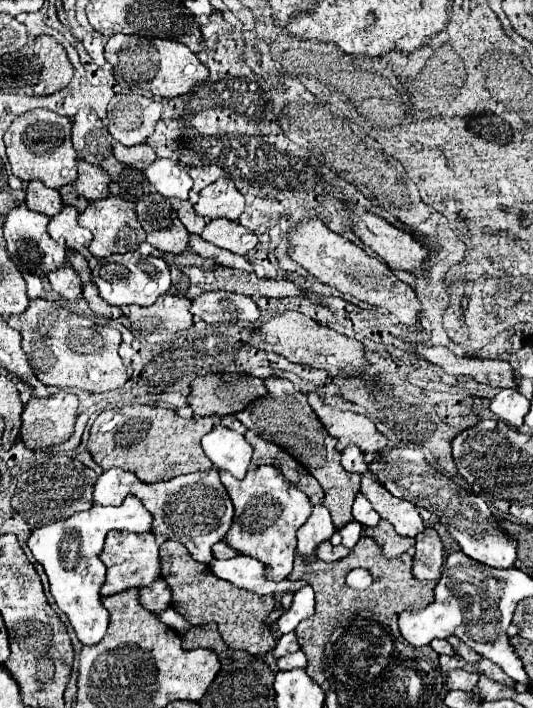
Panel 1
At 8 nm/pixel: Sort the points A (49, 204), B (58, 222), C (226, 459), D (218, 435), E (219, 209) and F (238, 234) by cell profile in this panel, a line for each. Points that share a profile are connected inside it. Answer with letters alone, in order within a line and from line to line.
A
B
C D
E
F

